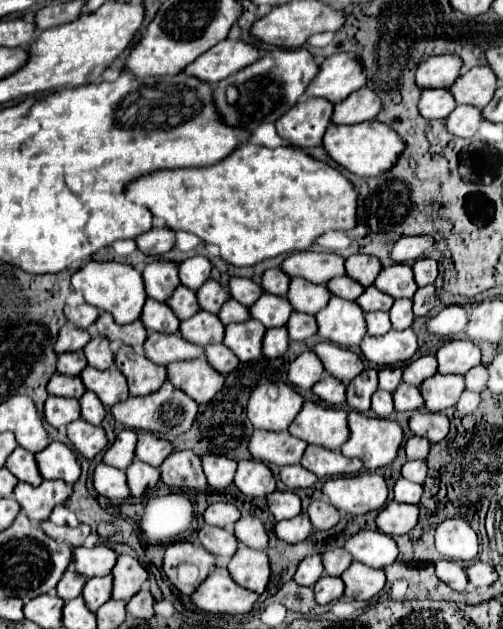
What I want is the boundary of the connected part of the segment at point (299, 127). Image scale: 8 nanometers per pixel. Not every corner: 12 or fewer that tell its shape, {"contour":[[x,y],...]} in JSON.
{"contour":[[305,97],[277,119],[291,147],[321,145],[333,103]]}

